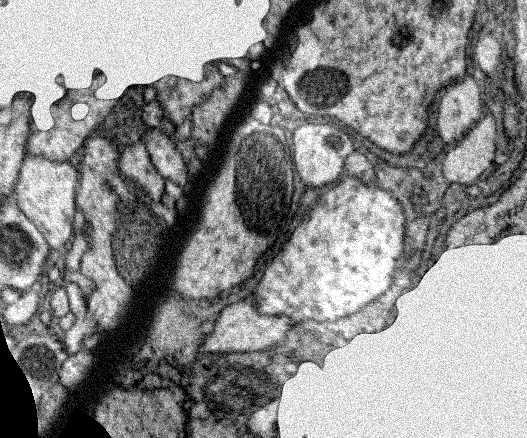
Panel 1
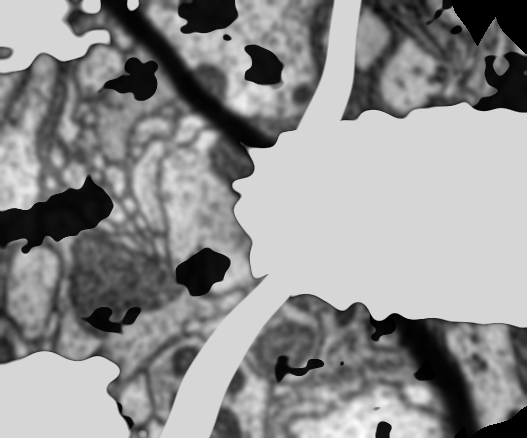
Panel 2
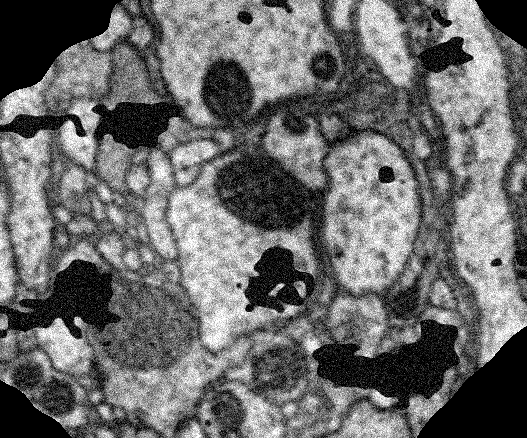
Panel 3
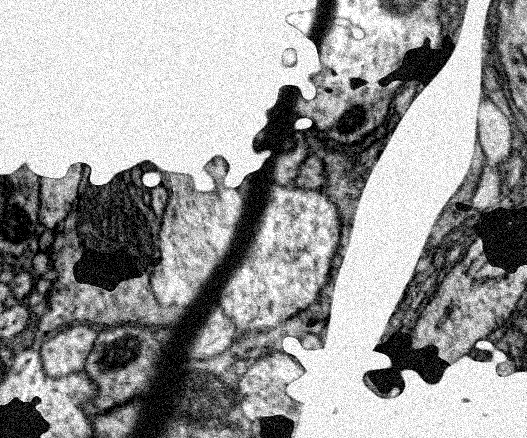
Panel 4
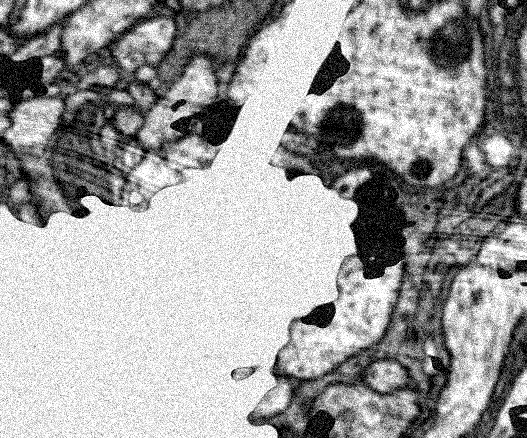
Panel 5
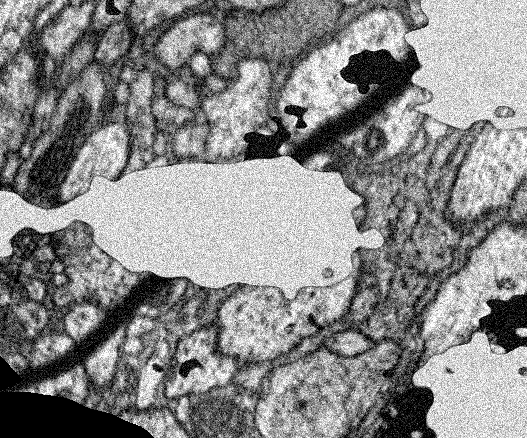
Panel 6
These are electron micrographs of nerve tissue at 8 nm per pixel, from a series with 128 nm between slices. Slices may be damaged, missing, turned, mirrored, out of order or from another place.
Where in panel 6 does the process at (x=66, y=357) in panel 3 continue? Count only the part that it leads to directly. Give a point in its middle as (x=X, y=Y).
(x=100, y=163)

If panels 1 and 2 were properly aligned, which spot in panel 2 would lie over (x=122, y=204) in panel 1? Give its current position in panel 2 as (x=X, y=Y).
(x=91, y=269)

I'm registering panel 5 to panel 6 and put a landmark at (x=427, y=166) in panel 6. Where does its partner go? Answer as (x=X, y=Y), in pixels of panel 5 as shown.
(x=463, y=197)

